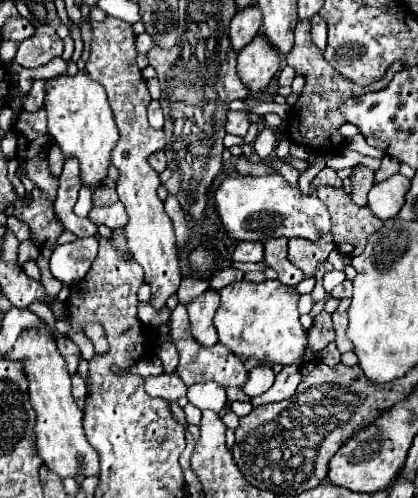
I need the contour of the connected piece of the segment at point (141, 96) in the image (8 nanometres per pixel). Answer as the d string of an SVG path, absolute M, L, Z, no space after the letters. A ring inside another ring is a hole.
M106 17L104 23L92 23L94 39L92 39L92 55L86 63L86 71L90 79L98 81L106 93L110 95L110 107L114 111L114 119L120 131L120 141L112 151L112 165L120 171L120 181L116 183L116 191L120 201L126 207L128 223L124 227L128 237L128 247L134 259L144 269L144 281L152 287L150 305L160 309L166 305L166 299L178 291L182 281L182 269L176 253L176 235L170 217L164 211L164 203L158 199L156 189L160 185L158 173L148 165L148 155L164 149L164 131L156 131L148 125L146 107L150 103L150 93L146 81L136 65L136 49L134 49L134 31L130 23L124 23L114 17Z

